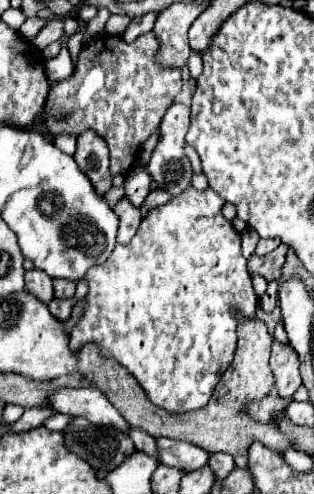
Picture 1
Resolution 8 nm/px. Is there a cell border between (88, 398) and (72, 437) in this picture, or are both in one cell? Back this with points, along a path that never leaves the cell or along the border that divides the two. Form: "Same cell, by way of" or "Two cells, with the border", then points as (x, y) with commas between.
Two cells, with the border (70, 416), (88, 419), (95, 425), (114, 427), (117, 431), (122, 431), (125, 435), (129, 436)

